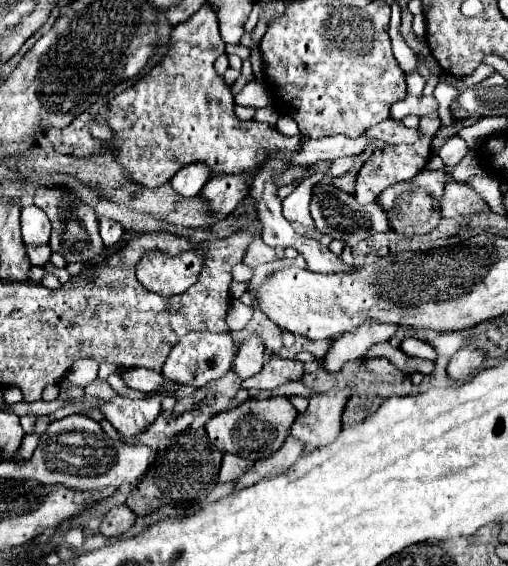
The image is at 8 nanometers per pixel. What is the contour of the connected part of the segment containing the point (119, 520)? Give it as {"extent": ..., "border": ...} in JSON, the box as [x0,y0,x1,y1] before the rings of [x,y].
{"extent":[99,507,135,537],"border":[[[113,507],[107,515],[103,515],[99,531],[107,537],[117,537],[125,533],[135,523],[135,515],[129,507]]]}

